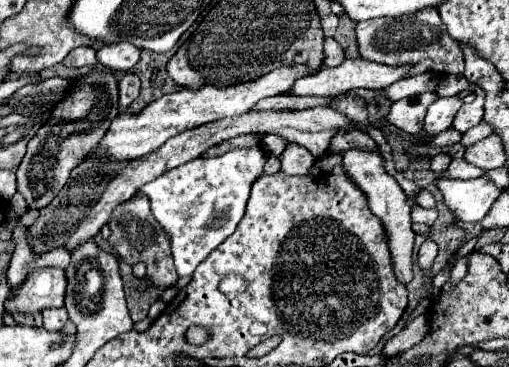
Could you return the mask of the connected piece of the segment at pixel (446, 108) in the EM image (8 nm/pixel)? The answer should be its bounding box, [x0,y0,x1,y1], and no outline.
[424,96,462,136]

